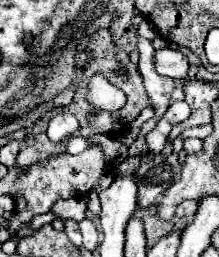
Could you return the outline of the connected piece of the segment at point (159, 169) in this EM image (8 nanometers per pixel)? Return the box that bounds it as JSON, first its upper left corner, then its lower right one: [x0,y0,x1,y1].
[136,153,182,209]

